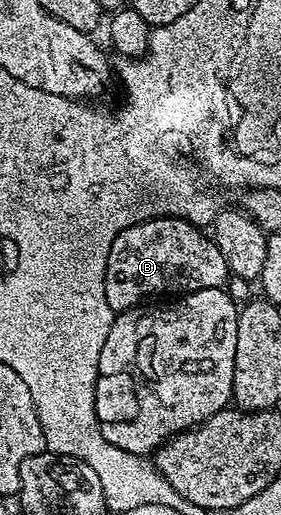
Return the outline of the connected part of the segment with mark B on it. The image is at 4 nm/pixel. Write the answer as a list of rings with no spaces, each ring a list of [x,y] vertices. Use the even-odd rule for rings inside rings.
[[[152,217],[148,221],[142,221],[138,225],[128,227],[124,231],[120,231],[120,235],[116,235],[116,239],[112,243],[112,251],[108,251],[108,263],[106,264],[106,270],[104,271],[104,299],[108,299],[108,307],[112,307],[112,311],[117,315],[123,313],[125,309],[132,309],[141,306],[149,293],[174,293],[170,295],[181,295],[183,293],[195,293],[201,289],[220,289],[227,283],[226,280],[231,280],[232,274],[228,263],[224,259],[224,255],[220,255],[220,247],[216,247],[213,236],[207,235],[206,237],[201,228],[192,223],[188,223],[184,219],[179,217]]]

